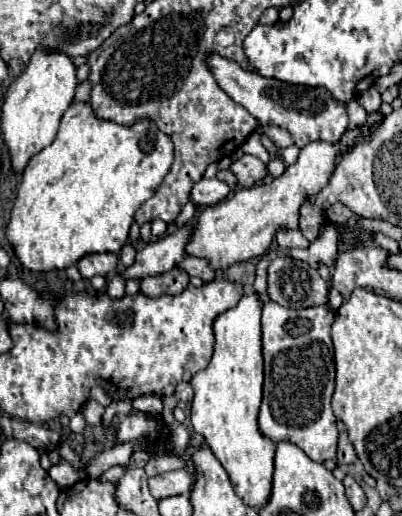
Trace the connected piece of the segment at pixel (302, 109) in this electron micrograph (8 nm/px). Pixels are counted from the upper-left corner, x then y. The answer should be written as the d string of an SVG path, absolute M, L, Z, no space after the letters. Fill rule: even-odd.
M216 52L208 54L206 58L208 70L214 74L218 86L238 104L242 104L262 126L278 126L292 134L294 144L298 148L306 146L314 140L326 140L326 142L338 142L348 128L348 116L346 106L336 102L324 88L308 88L308 86L296 86L286 84L272 78L260 78L258 74L252 74L244 70L240 64L218 56Z

